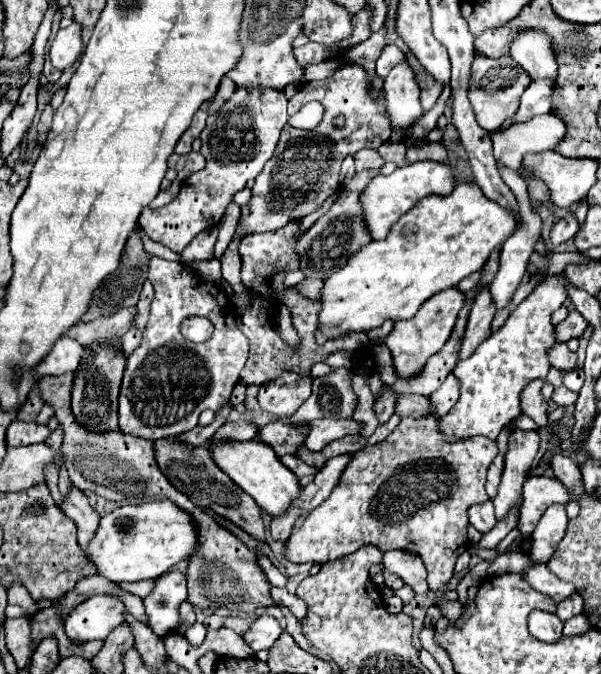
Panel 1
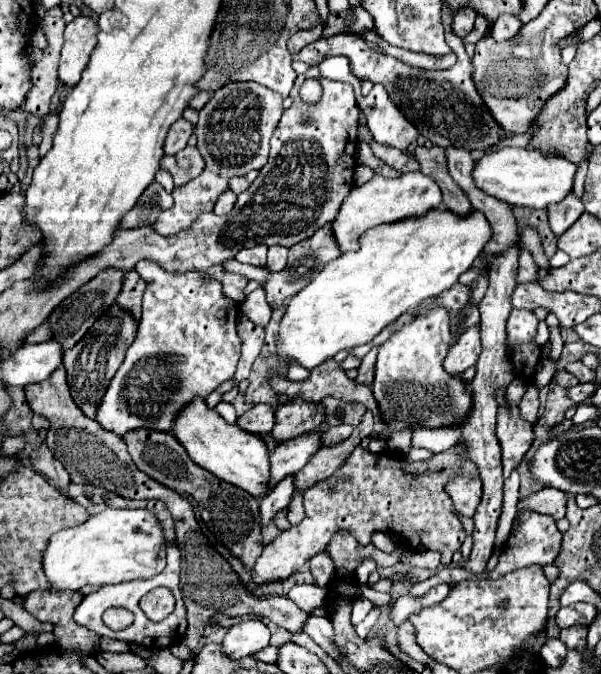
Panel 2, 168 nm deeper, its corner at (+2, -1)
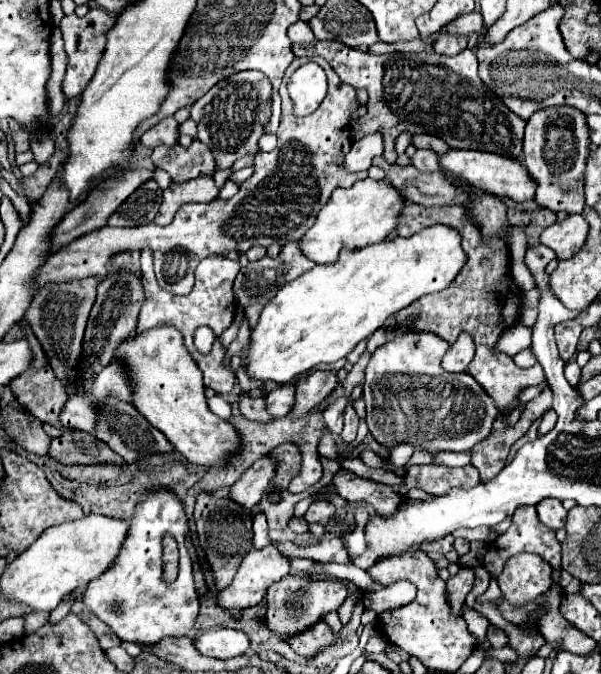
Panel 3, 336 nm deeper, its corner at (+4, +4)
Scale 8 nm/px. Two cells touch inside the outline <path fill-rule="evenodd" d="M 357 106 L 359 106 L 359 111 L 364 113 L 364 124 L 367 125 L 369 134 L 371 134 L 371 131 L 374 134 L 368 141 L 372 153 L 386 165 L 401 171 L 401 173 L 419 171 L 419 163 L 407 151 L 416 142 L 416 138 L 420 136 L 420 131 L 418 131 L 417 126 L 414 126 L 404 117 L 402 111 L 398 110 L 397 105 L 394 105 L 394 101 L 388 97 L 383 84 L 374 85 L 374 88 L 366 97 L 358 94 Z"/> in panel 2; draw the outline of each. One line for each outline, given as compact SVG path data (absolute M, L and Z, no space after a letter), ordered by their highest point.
M383 84L374 85L366 97L358 94L357 106L364 113L369 134L371 131L374 134L371 140L378 144L407 152L420 136L417 126L409 122L388 97Z
M373 140L368 141L368 143L372 153L391 168L401 171L401 173L419 171L419 163L411 154L391 146L383 146Z

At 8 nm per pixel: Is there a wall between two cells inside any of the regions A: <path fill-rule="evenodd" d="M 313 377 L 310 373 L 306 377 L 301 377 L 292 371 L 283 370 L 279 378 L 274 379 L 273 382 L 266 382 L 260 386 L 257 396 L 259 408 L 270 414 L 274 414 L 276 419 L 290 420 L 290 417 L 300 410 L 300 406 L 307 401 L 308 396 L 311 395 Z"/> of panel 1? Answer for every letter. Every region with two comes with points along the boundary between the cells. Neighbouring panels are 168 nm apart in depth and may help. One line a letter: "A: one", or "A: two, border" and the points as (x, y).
A: one

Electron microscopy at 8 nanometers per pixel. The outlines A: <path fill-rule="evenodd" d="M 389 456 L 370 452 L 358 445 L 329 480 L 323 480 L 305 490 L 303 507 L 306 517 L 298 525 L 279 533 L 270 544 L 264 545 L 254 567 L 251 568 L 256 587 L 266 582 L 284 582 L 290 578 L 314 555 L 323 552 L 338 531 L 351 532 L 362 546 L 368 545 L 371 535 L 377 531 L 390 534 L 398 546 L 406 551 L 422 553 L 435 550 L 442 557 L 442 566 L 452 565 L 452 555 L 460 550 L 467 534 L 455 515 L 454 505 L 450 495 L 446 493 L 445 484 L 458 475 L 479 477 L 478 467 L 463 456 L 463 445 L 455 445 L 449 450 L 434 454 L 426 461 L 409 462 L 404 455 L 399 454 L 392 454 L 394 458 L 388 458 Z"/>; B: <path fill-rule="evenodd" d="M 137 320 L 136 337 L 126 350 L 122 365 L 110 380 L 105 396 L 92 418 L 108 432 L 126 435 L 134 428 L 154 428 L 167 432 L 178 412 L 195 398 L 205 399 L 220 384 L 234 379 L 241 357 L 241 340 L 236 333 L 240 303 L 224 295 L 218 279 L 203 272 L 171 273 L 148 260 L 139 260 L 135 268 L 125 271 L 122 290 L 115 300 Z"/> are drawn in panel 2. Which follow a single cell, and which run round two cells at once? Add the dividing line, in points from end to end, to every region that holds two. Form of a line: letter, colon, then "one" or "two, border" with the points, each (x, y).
A: one
B: two, border (133, 270), (143, 279), (145, 284), (138, 321)

